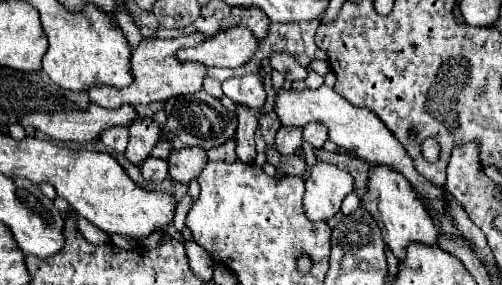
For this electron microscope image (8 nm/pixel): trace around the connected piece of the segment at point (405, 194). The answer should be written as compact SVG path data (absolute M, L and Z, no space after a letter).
M388 165L370 167L368 189L366 189L364 197L360 199L360 205L364 209L368 209L368 213L372 213L372 217L376 217L376 221L382 229L384 243L390 247L390 251L398 259L404 259L404 247L408 243L436 245L436 239L438 239L436 235L440 233L440 229L436 227L436 223L432 221L432 217L424 209L422 201L416 201L416 193L408 185L408 179L402 173L394 171L392 167L388 167Z

